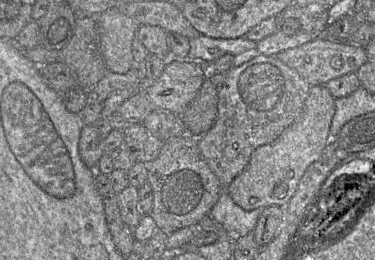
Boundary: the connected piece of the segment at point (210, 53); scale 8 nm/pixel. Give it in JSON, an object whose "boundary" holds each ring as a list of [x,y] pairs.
{"boundary":[[[205,35],[189,39],[190,51],[188,58],[201,58],[207,63],[214,63],[219,57],[230,54],[236,56],[250,49],[256,48],[256,43],[248,38],[216,39]]]}

